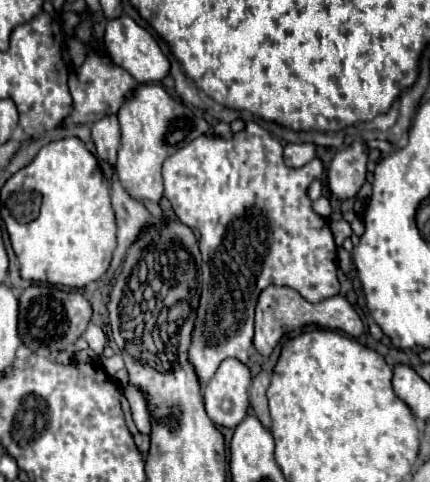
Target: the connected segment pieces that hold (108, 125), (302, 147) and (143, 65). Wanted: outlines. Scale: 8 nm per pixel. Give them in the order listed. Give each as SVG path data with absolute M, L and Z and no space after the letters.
M106 116L92 126L92 140L100 160L106 160L110 166L116 164L120 148L120 124L116 116Z
M286 144L284 146L284 162L288 168L306 166L312 158L316 158L314 144Z
M122 14L120 18L108 20L104 44L106 44L106 50L108 50L110 58L112 58L112 62L116 66L128 70L140 84L160 82L168 74L168 70L170 70L170 62L162 54L160 46L154 42L154 38L144 28L140 28L130 16L126 16L126 14Z

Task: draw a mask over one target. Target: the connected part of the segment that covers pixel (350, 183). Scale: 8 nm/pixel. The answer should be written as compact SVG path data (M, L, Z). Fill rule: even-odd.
M354 142L350 148L338 152L326 174L328 190L338 200L354 198L360 186L366 180L366 162L368 162L368 148L364 142Z

